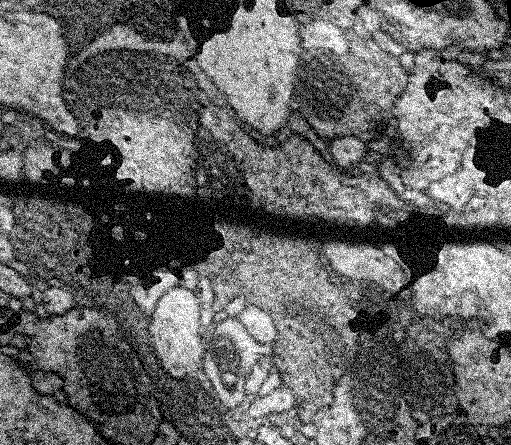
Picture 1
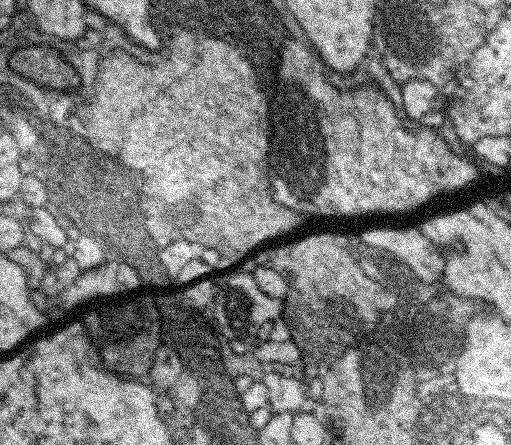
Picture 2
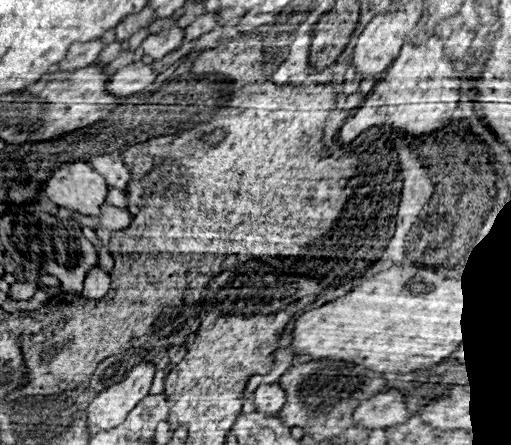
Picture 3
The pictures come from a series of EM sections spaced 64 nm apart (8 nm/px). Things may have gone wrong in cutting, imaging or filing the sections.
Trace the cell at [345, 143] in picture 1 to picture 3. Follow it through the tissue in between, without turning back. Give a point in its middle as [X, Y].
[270, 398]

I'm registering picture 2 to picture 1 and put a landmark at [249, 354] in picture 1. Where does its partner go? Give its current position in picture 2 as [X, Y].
[256, 305]

